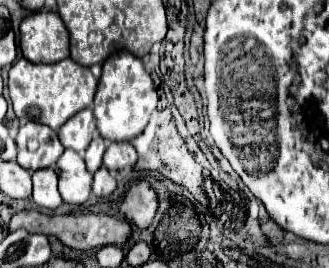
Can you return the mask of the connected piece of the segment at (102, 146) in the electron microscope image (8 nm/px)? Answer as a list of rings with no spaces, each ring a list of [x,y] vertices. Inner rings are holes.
[[[96,132],[90,146],[86,148],[86,154],[84,154],[84,160],[86,160],[86,168],[90,172],[96,172],[100,166],[102,166],[102,156],[104,156],[104,150],[106,150],[106,142],[102,140],[102,136]]]

